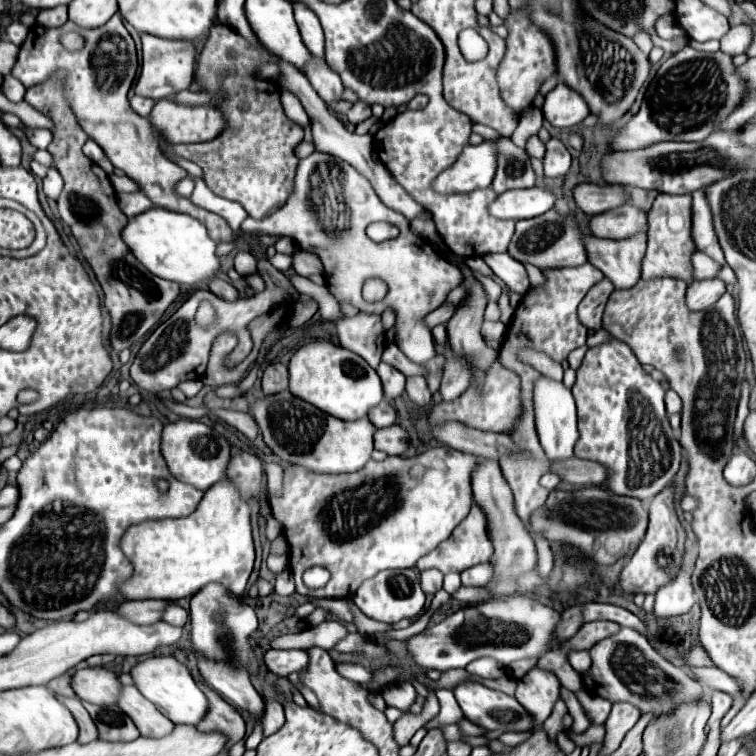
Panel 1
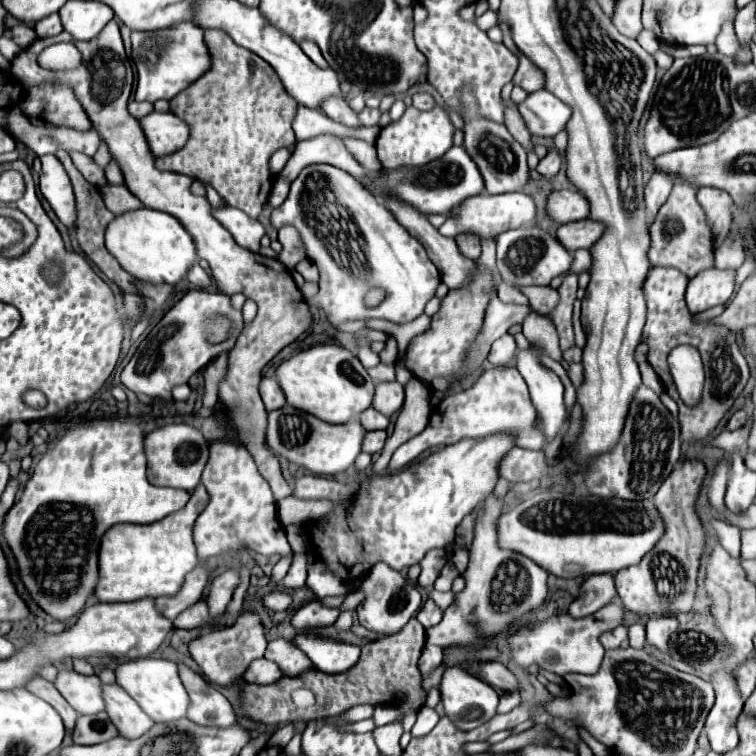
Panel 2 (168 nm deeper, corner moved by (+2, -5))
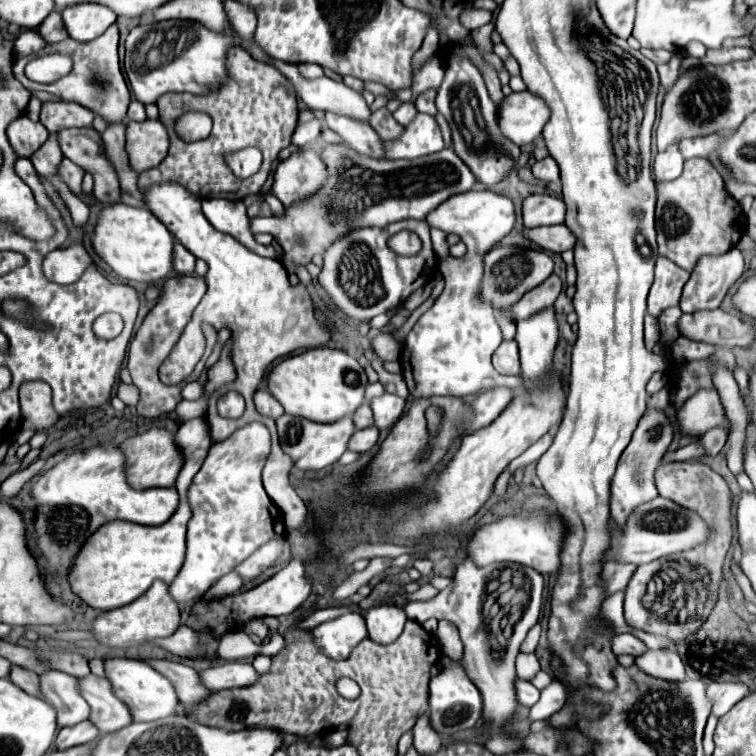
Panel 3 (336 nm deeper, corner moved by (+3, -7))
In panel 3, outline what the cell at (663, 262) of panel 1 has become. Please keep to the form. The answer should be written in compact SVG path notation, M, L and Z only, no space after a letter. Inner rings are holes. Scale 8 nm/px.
M691 158L679 178L657 184L657 242L659 254L691 272L703 254L725 254L745 234L745 214L725 190L725 182L707 158Z

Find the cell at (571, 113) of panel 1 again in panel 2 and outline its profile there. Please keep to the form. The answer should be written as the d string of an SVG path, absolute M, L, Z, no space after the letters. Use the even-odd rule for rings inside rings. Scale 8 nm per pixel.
M548 90L532 92L522 104L518 104L518 110L534 136L556 136L572 118L570 106Z

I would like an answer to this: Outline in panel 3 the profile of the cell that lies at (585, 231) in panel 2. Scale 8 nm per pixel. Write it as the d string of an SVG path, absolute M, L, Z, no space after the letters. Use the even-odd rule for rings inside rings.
M565 224L559 226L541 226L541 228L525 228L525 238L529 238L533 244L537 244L541 250L547 252L565 252L575 246L575 236L569 232Z

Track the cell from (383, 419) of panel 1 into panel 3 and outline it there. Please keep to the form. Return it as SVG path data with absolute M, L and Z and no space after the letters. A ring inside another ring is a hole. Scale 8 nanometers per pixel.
M363 404L363 406L359 406L359 408L355 410L353 422L355 422L355 428L357 428L357 430L373 426L373 412L371 412L369 404Z

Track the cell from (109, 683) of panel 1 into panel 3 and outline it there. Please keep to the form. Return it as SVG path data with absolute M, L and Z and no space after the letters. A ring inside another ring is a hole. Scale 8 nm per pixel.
M49 670L39 676L39 690L41 698L57 710L59 728L75 726L89 718L91 708L77 690L77 678L59 670Z

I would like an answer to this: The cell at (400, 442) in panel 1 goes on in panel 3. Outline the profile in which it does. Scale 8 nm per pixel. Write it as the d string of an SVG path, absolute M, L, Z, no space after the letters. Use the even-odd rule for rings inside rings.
M375 426L363 428L363 430L357 430L357 432L351 436L347 448L361 454L361 452L371 450L371 448L377 444L377 438L379 438L379 430L377 430Z

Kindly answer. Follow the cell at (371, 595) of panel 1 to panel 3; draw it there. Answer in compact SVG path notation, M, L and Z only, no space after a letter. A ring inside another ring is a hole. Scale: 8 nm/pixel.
M391 604L391 606L377 606L377 608L369 610L365 620L367 620L369 638L373 642L391 644L401 636L407 616L403 614L401 608Z

